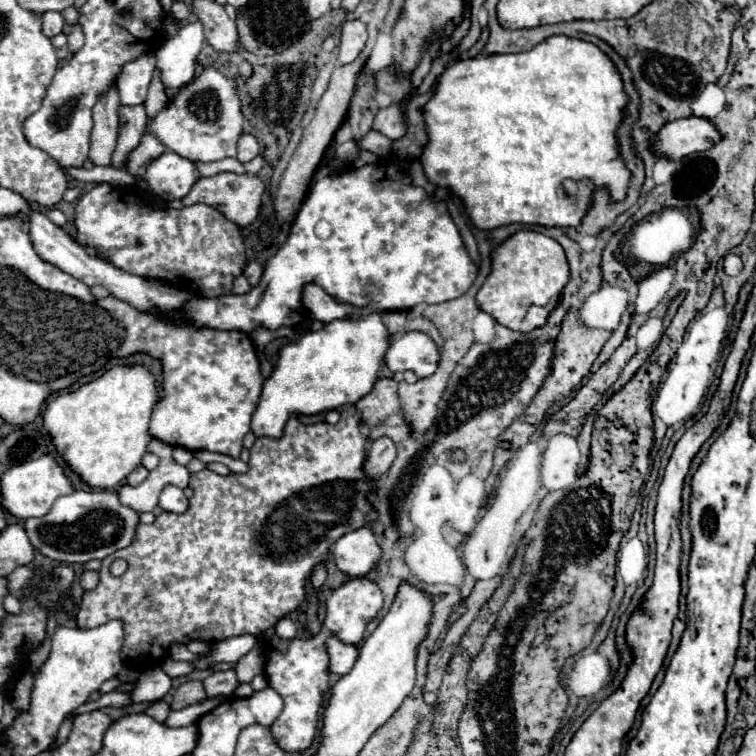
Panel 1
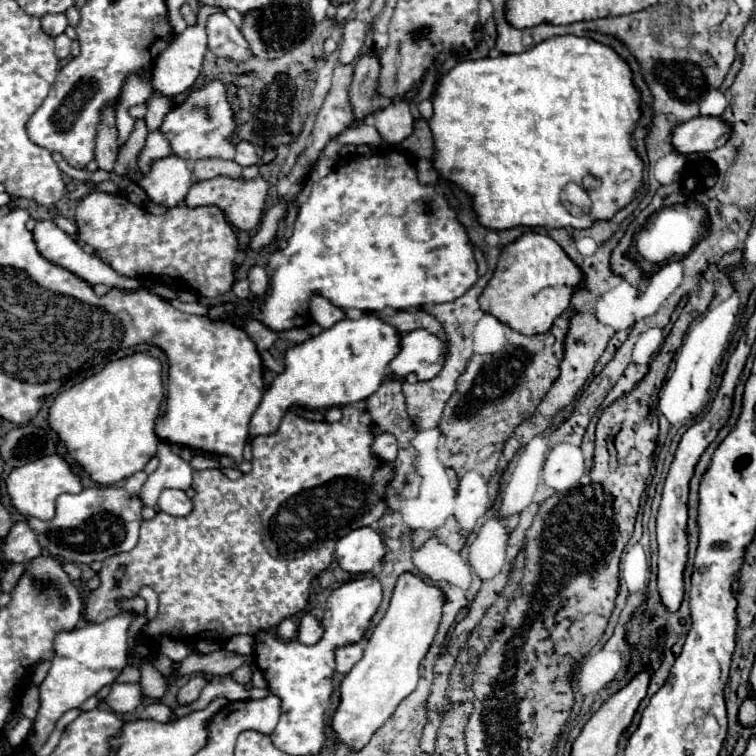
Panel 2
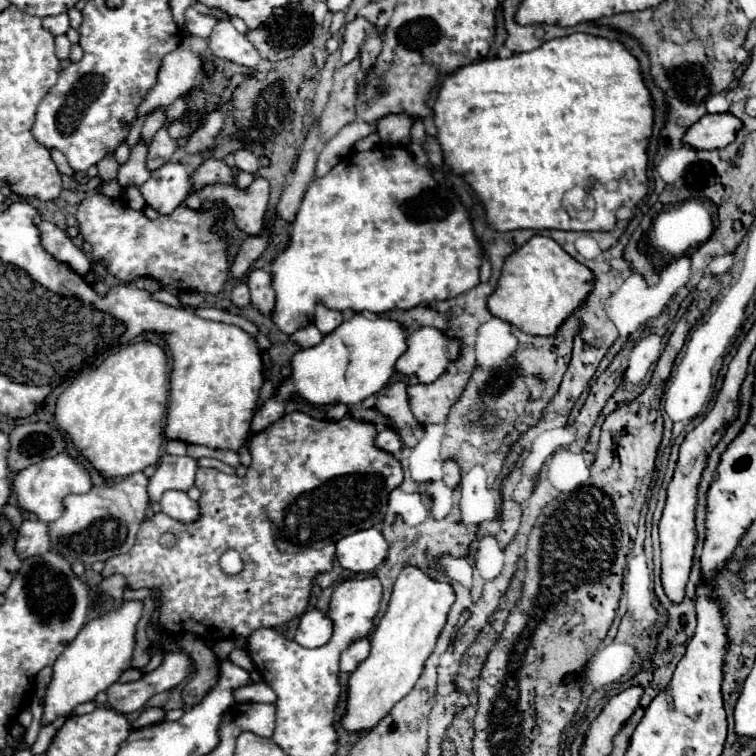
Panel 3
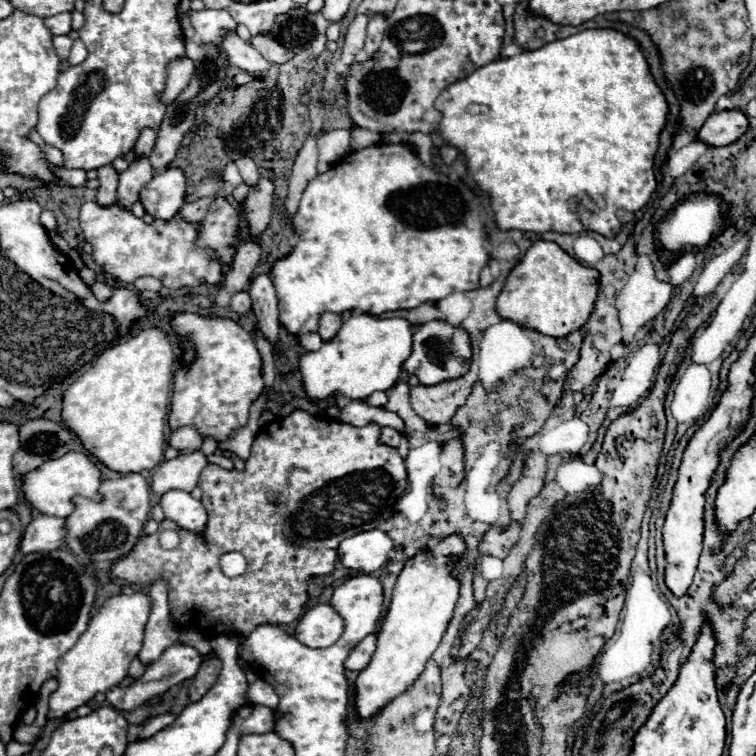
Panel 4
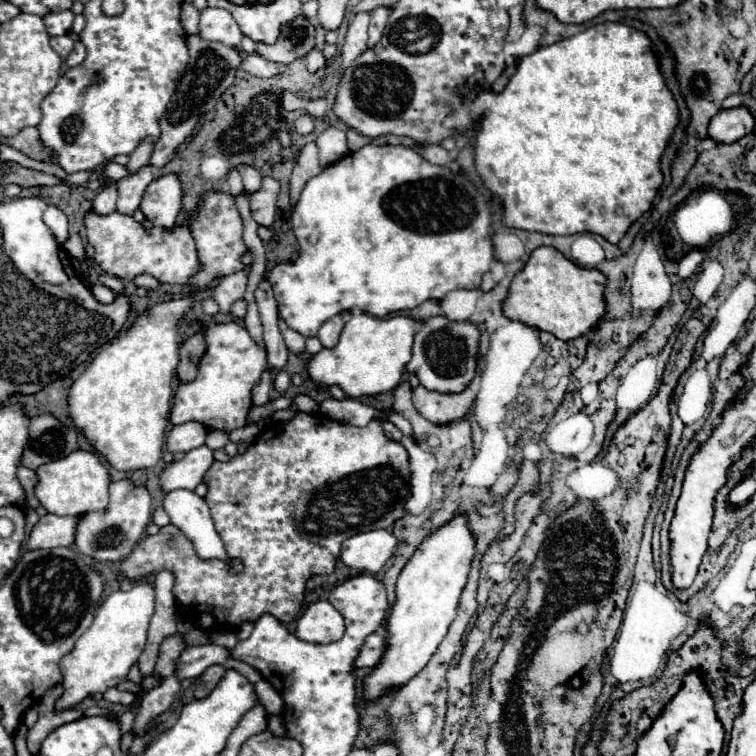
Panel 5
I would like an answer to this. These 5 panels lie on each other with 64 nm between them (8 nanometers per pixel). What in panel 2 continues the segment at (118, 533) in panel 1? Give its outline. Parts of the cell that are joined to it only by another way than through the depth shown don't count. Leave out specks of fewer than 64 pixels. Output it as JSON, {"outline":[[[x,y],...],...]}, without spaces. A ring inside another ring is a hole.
{"outline":[[[140,470],[136,474],[132,474],[130,478],[126,478],[120,486],[94,486],[94,488],[86,488],[80,494],[62,494],[56,500],[56,516],[52,520],[36,520],[36,518],[28,518],[30,528],[36,532],[36,540],[40,540],[40,546],[54,558],[64,558],[66,562],[74,562],[74,564],[90,564],[94,560],[106,560],[118,552],[128,552],[136,546],[138,542],[138,528],[142,524],[142,502],[136,498],[136,494],[140,492],[142,484],[146,482],[146,472]]]}

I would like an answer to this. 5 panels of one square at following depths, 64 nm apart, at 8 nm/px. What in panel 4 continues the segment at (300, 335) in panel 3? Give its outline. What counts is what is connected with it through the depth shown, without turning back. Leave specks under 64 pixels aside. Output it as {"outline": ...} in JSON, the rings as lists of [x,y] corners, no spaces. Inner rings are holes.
{"outline":[[[308,332],[304,336],[298,336],[298,342],[304,350],[316,350],[318,348],[318,338],[320,338],[318,332]]]}

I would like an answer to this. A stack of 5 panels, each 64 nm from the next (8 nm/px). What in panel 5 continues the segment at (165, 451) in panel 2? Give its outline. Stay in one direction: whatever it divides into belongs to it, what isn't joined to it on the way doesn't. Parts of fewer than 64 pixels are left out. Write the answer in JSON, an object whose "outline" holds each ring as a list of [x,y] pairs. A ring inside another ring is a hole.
{"outline":[[[208,446],[194,448],[194,450],[186,452],[186,456],[182,460],[176,460],[176,462],[170,462],[168,466],[164,466],[164,470],[158,474],[158,484],[164,492],[176,490],[176,488],[194,490],[202,482],[202,476],[206,474],[206,470],[210,468],[212,462],[214,462],[214,458],[212,458],[212,450]]]}

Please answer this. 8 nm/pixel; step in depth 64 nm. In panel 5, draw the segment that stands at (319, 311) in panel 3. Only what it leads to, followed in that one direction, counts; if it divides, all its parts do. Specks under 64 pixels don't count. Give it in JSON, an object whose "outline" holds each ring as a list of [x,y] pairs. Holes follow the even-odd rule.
{"outline":[[[332,316],[330,320],[326,320],[320,330],[318,330],[318,338],[322,342],[322,346],[326,348],[332,348],[336,342],[338,342],[338,336],[342,332],[342,326],[344,326],[344,320],[342,316]]]}

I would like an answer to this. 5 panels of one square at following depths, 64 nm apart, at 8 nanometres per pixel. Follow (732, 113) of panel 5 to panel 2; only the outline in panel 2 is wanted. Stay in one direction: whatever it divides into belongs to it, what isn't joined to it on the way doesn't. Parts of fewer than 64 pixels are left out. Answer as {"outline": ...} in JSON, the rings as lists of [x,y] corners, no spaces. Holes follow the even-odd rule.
{"outline":[[[696,116],[672,128],[672,148],[678,154],[692,154],[692,152],[710,152],[722,146],[728,140],[728,126],[722,118],[712,116]]]}

